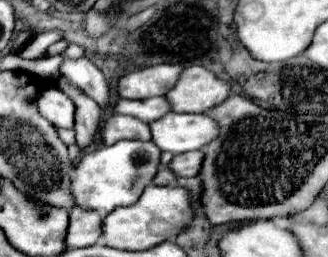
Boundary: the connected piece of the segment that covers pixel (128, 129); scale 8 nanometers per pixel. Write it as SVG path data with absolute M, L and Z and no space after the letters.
M111 116L101 130L103 144L115 144L119 140L151 140L149 124L133 116Z

